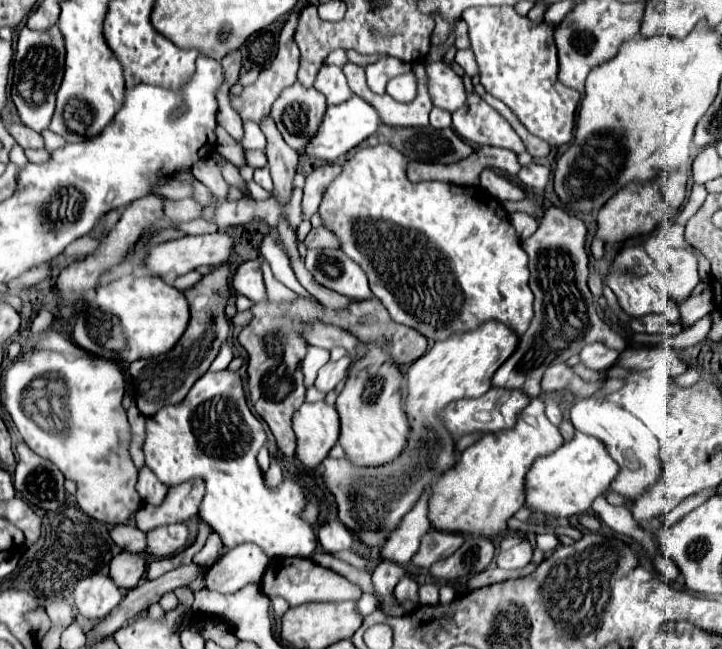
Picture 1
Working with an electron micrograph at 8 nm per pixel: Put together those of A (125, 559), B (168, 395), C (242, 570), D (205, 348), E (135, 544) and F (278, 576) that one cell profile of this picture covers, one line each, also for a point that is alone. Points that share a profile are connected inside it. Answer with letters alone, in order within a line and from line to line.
A
B D
C
E
F

